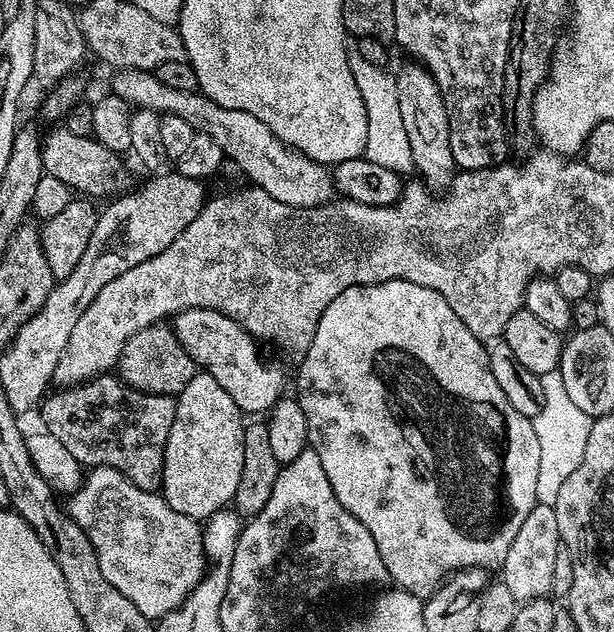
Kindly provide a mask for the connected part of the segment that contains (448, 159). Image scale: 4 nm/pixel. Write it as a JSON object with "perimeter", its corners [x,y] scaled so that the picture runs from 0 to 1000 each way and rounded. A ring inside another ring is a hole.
{"perimeter":[[[666,100],[647,111],[651,190],[658,195],[658,214],[664,214],[664,233],[671,233],[671,258],[679,278],[702,305],[713,309],[733,297],[743,263],[733,244],[733,203],[723,157],[710,138],[710,125],[679,100]]]}

